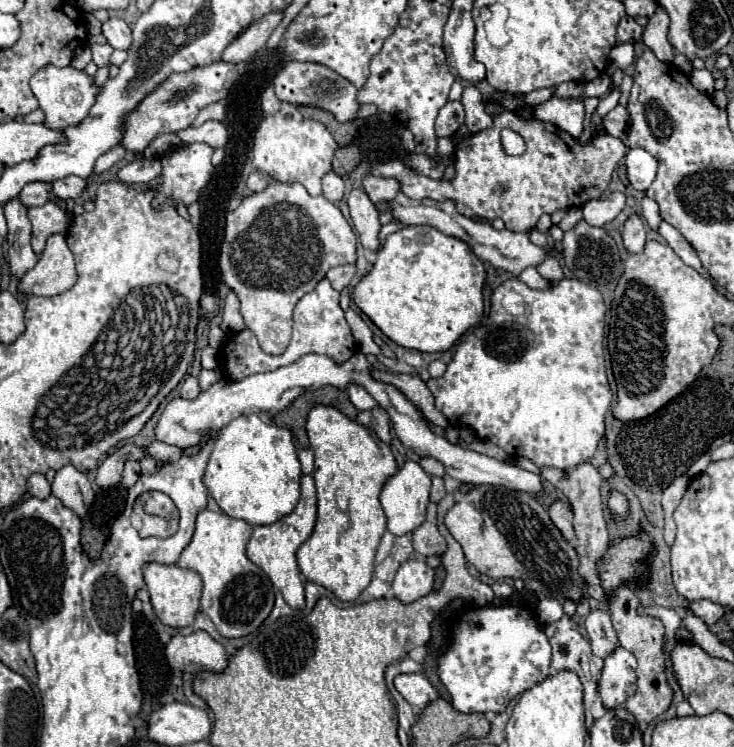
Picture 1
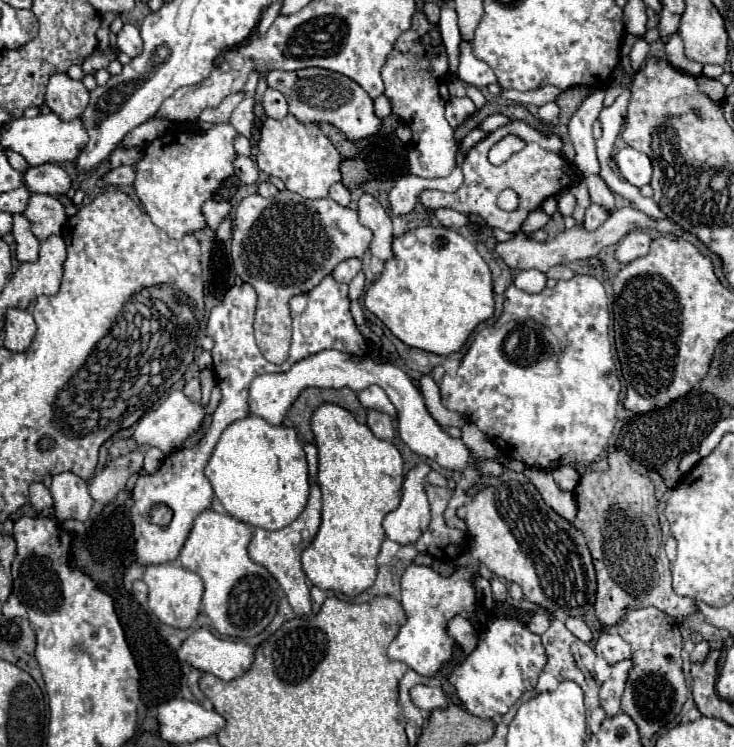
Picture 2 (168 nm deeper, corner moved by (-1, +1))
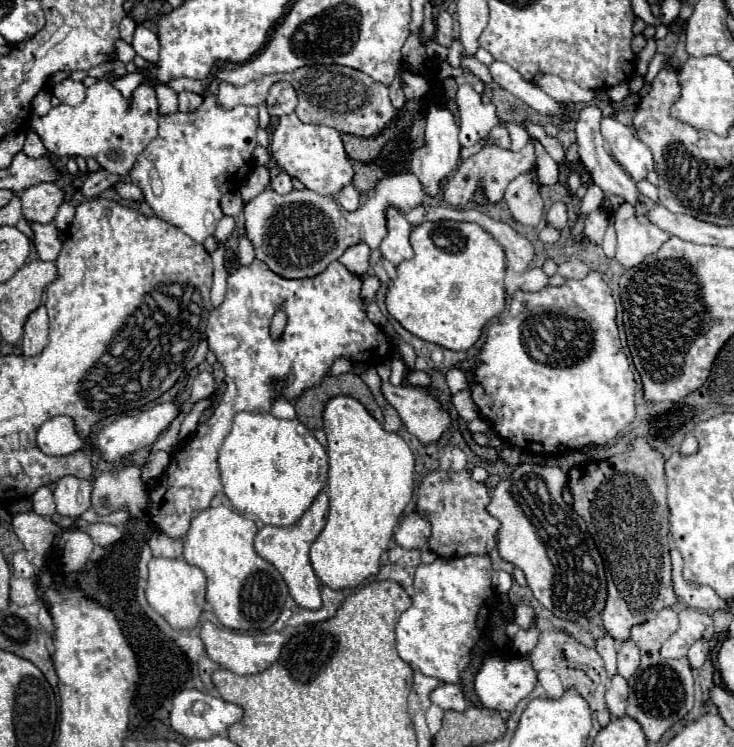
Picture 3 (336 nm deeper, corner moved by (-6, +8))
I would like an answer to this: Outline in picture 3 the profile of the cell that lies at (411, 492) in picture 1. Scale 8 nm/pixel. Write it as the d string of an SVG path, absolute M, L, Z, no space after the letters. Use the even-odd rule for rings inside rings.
M419 512L403 516L395 530L395 542L403 548L425 548L429 536L431 536L431 524Z

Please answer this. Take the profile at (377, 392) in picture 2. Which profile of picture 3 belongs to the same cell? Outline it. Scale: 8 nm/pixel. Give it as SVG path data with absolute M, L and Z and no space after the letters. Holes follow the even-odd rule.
M385 360L381 364L375 366L379 378L381 378L381 392L385 396L385 400L397 410L399 418L403 420L403 424L407 426L407 430L417 436L423 444L435 442L441 438L441 434L449 428L449 414L441 410L437 398L433 392L429 392L429 388L411 388L411 386L393 386L389 382L389 372L391 372L391 360Z

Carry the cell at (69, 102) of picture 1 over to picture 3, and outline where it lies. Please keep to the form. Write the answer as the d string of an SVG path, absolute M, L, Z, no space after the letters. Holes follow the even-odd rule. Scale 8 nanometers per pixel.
M65 78L63 82L59 82L59 84L53 86L53 96L59 98L59 102L63 102L63 104L75 106L75 104L83 102L85 90L87 88L83 86L83 82L75 82L71 78Z

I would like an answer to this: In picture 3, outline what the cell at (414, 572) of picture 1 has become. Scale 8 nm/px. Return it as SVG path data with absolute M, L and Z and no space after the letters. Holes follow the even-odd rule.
M463 556L453 560L435 560L433 564L421 564L415 570L415 594L413 604L405 610L395 628L397 652L399 656L413 668L423 672L425 676L435 676L443 682L457 684L459 674L465 670L471 658L471 650L479 640L479 634L485 626L491 602L493 602L493 588L491 588L491 560L489 556Z

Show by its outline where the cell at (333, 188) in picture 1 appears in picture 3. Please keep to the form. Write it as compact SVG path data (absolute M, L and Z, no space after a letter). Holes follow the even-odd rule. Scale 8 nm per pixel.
M351 184L343 186L343 188L339 190L337 198L339 198L339 202L341 202L341 206L343 206L345 210L355 210L355 208L359 208L359 204L361 204L359 192L357 192Z

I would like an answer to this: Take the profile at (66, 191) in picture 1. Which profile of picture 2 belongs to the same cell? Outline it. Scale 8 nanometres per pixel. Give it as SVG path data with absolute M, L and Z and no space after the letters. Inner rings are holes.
M56 163L28 167L22 175L22 183L28 187L30 193L48 193L48 195L62 195L72 185L68 173Z

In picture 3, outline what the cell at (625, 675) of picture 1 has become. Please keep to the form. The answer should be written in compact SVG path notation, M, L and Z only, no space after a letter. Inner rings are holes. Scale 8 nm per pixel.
M615 674L611 678L611 686L607 688L605 700L607 700L607 708L609 708L611 716L619 718L619 716L625 714L625 706L627 706L627 680L621 674Z

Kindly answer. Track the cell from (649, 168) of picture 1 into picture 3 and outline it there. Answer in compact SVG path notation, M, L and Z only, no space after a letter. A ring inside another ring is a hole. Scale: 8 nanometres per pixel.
M615 118L601 120L601 134L609 142L615 160L631 174L633 180L643 180L653 170L651 150L639 142L633 132Z

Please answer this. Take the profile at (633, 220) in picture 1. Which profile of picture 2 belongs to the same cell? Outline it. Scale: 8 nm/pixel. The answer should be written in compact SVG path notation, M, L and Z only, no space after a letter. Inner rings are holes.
M634 231L634 233L626 235L626 237L618 243L618 247L616 247L616 251L614 251L614 257L616 257L622 265L632 263L634 259L644 257L644 255L648 253L650 243L652 243L652 237L650 237L646 231Z

